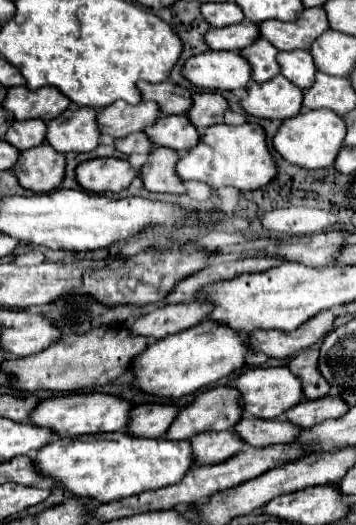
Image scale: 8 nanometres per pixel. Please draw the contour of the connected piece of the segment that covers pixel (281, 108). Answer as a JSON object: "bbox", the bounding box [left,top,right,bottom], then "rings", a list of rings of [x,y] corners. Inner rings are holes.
{"bbox":[241,76,303,120],"rings":[[[277,76],[265,84],[251,84],[249,94],[241,100],[247,114],[269,120],[287,120],[299,114],[303,92],[285,76]]]}

